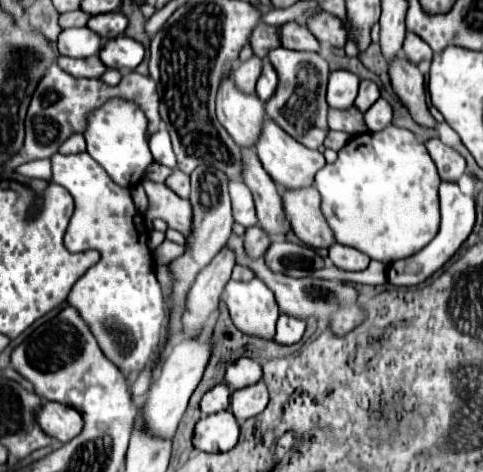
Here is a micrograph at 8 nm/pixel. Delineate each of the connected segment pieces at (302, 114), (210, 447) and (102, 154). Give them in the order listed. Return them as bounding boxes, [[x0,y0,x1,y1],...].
[[266,47,328,149],[194,411,240,453],[84,97,152,189]]

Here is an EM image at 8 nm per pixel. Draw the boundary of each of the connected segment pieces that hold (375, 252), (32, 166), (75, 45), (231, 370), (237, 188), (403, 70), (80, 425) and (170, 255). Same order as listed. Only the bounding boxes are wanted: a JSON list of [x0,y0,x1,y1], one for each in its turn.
[[316,125,440,263],[16,159,52,181],[58,29,102,57],[224,357,262,391],[230,181,256,227],[388,57,436,127],[38,401,84,443],[154,239,186,265]]

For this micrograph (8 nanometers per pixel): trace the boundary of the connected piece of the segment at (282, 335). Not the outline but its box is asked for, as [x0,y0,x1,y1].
[274,313,306,345]

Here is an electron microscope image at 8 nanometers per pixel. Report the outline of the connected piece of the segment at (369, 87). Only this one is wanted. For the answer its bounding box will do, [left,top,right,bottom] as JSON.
[354,79,380,111]

